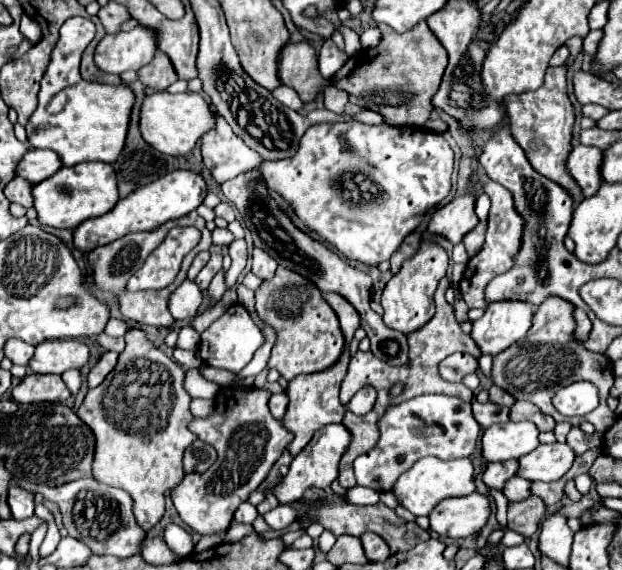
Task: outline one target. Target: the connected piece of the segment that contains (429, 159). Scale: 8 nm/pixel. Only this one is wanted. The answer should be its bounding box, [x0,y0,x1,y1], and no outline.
[200,117,454,267]

